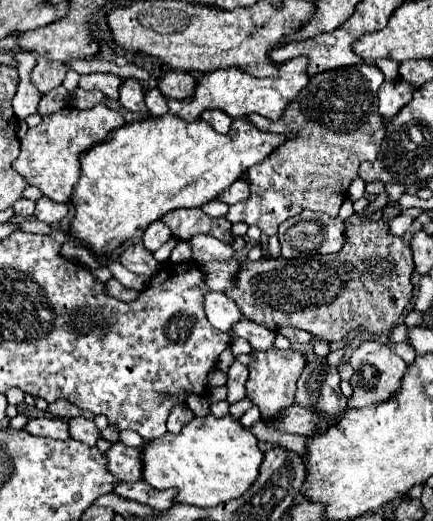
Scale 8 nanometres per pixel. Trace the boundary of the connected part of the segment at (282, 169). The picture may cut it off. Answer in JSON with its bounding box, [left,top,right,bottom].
[225,62,385,236]

